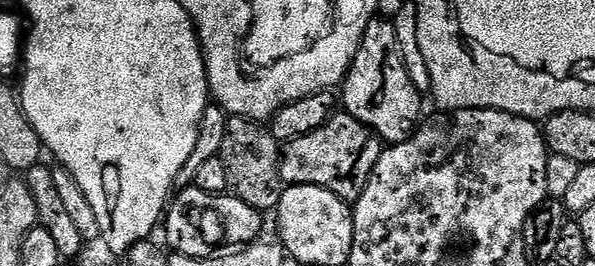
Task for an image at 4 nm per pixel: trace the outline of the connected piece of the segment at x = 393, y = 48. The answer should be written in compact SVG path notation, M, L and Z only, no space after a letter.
M373 18L364 30L360 48L356 51L346 79L340 85L341 107L360 122L364 122L364 126L369 128L377 139L379 136L386 140L382 142L391 145L404 142L414 135L423 119L422 100L423 93L414 85L404 66L393 19Z

